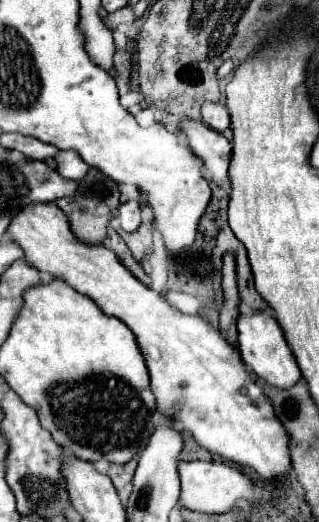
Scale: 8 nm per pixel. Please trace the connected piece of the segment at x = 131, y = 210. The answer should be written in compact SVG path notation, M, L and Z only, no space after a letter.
M129 200L119 206L119 220L125 232L135 232L141 226L141 208L139 202Z

